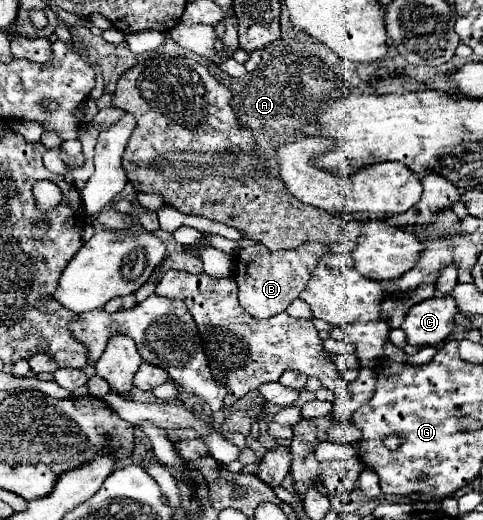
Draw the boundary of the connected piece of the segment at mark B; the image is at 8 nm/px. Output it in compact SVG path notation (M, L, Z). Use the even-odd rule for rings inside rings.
M306 242L294 250L272 252L264 244L250 244L242 248L236 256L236 282L238 282L238 300L242 308L254 318L270 318L278 312L284 312L292 300L300 296L306 288L316 260L328 252L328 246L318 242Z

